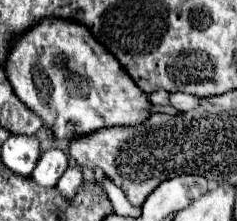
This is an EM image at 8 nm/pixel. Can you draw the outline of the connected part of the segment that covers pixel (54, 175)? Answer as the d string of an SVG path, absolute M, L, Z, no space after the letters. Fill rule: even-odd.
M50 149L44 155L40 155L32 171L32 179L38 183L38 187L52 189L56 187L58 179L64 175L66 169L68 169L68 157L60 149Z

